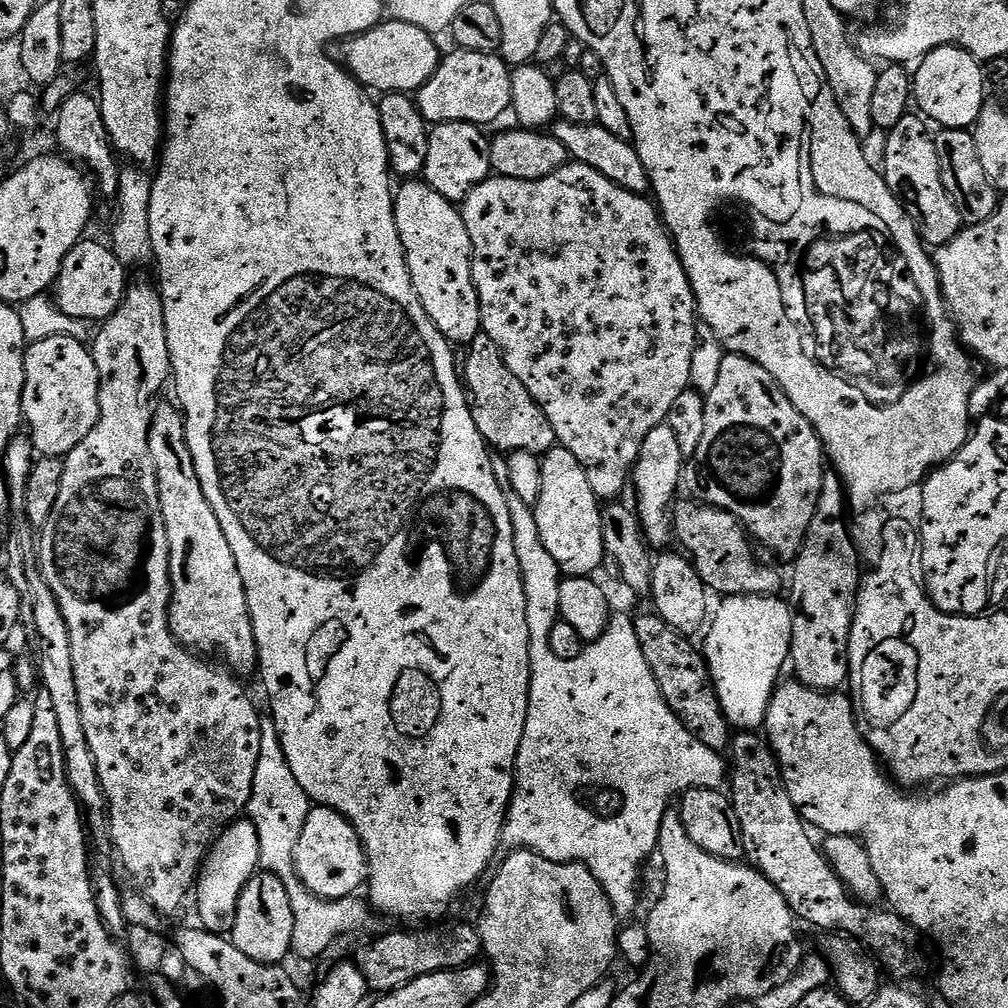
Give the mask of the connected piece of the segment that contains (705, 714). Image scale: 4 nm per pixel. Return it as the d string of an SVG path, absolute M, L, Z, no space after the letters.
M654 612L636 616L635 634L638 636L646 664L650 666L659 690L674 714L704 746L718 753L725 753L731 747L732 728L720 708L712 677L703 655L689 645L687 637L676 632Z

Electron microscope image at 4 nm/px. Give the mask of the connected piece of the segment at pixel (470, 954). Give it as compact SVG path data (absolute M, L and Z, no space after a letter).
M456 924L445 932L388 932L366 945L354 957L354 963L373 993L387 994L402 990L402 986L426 974L463 968L473 963L481 952L479 931L473 925L471 928L468 924Z

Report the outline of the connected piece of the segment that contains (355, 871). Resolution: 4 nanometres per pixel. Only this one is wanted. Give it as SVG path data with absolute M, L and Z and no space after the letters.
M313 807L306 818L306 826L302 826L302 838L298 838L296 872L301 884L323 900L345 900L348 896L356 896L359 888L361 891L365 887L368 878L368 858L352 823L334 810Z

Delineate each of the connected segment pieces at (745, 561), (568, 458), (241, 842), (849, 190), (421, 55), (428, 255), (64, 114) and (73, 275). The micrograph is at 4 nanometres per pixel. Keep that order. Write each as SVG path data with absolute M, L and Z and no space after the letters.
M691 498L682 500L671 511L674 540L681 544L679 547L698 570L709 590L720 592L721 597L775 596L781 591L779 574L756 557L757 549L753 541L732 515Z
M559 446L550 449L549 452L543 453L540 461L542 466L542 494L538 494L538 502L534 505L536 513L536 521L538 522L538 534L542 538L542 546L550 554L550 558L554 558L554 562L559 566L561 573L565 577L569 576L592 576L600 568L600 563L605 563L604 543L602 542L602 518L600 517L601 501L596 499L594 490L590 490L590 481L586 479L586 470L582 466L582 462L578 462L578 458L574 458L574 454L570 454L570 450Z
M241 818L235 824L228 825L223 832L217 836L204 863L200 866L198 879L194 885L194 900L196 896L196 916L199 927L207 932L219 932L221 934L231 933L234 926L234 918L238 914L238 898L242 898L242 890L250 882L250 878L257 875L260 868L260 847L258 846L258 830L254 830L251 820Z
M830 86L824 87L824 128L816 128L816 120L812 120L812 152L816 164L816 180L820 180L820 188L824 192L836 192L836 196L848 196L848 200L860 200L860 204L868 204L876 216L884 216L888 225L894 226L897 240L910 240L906 244L915 244L920 236L914 236L915 222L904 209L904 203L890 190L884 180L884 173L868 161L864 153L861 137L854 134L850 122L846 122L846 114L842 114L840 104L834 98Z
M389 19L381 21L375 28L361 36L351 37L341 45L341 59L347 71L365 89L378 94L389 92L403 92L412 94L420 90L421 86L433 77L440 65L440 52L431 33L409 23Z
M408 178L404 184L395 189L392 205L398 234L402 238L404 253L408 259L408 269L414 290L436 329L448 339L453 346L467 346L475 336L481 335L480 299L472 277L472 243L466 230L464 213L453 201L442 198L438 190L431 188L420 178Z
M79 90L73 96L70 96L62 102L59 112L55 113L56 120L56 144L61 153L67 159L75 162L81 169L87 170L94 177L95 187L108 198L115 197L118 190L118 182L120 181L121 165L116 165L118 161L117 153L114 151L111 140L108 139L108 131L106 130L106 122L102 122L102 110L100 109L100 101L95 95L87 96L87 91Z
M85 238L66 254L54 285L54 302L72 320L103 322L122 306L130 283L129 269L118 260L107 243Z

